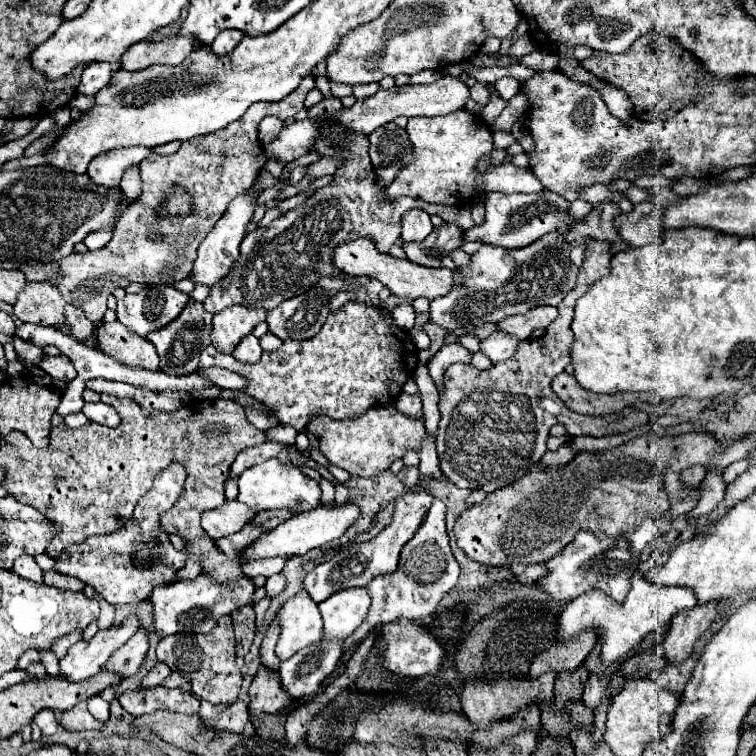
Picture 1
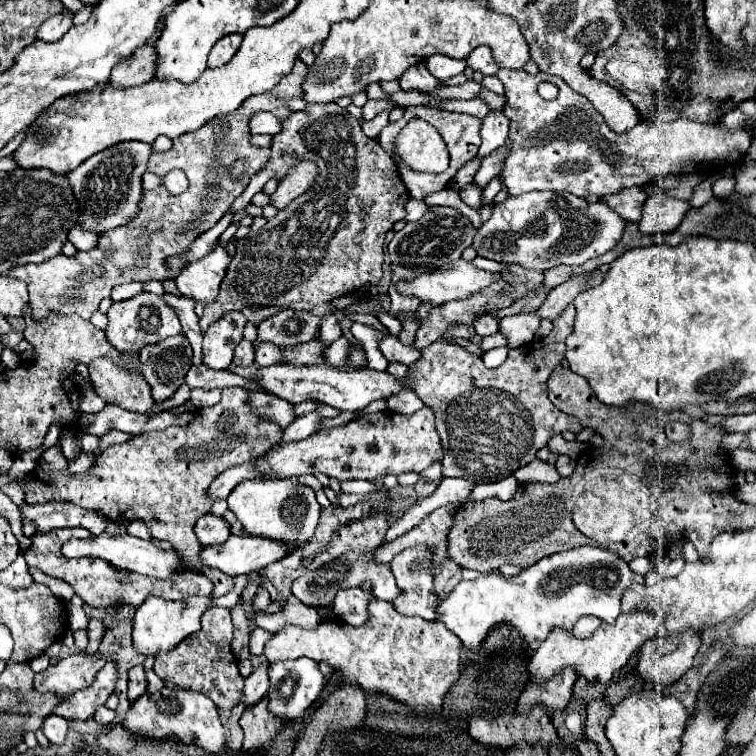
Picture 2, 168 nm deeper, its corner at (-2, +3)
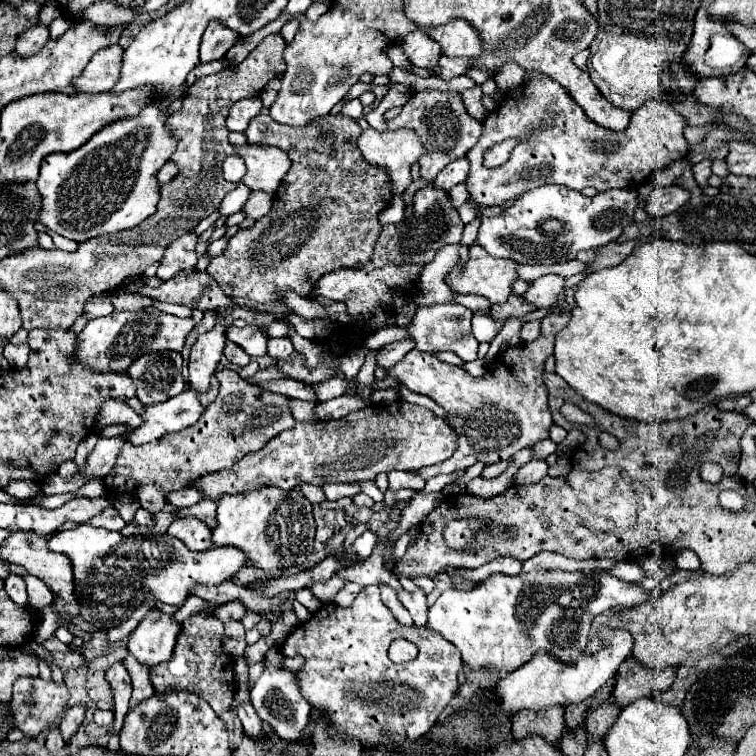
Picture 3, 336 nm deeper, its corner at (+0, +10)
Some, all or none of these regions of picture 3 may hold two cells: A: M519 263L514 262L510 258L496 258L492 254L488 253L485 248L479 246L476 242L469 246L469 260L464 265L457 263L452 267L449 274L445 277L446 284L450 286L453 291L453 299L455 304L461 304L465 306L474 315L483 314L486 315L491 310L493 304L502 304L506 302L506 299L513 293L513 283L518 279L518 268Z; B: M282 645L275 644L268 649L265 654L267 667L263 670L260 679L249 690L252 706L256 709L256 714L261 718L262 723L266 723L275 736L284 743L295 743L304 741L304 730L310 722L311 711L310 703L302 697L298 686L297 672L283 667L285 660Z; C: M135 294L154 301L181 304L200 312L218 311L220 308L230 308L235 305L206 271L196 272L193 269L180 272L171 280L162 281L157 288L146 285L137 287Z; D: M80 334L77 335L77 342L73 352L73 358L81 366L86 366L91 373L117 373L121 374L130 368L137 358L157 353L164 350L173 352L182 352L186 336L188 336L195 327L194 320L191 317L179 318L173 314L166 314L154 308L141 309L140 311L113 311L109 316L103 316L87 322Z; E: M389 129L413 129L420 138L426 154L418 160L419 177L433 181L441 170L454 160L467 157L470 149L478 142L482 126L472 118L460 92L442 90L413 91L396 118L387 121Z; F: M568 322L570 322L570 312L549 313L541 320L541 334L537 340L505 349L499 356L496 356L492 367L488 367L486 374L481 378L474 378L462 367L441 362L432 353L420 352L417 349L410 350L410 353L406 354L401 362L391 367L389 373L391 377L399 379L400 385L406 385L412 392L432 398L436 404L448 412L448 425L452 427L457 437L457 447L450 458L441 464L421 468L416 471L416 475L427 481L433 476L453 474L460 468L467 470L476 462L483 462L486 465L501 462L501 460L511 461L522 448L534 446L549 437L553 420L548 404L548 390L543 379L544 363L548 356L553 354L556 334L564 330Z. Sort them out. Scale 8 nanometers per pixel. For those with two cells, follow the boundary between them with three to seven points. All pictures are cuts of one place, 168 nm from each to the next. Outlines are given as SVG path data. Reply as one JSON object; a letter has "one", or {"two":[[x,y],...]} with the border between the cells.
{"A":{"two":[[453,293],[479,294],[484,296],[492,305]]},"B":"one","C":"one","D":"one","E":"one","F":"one"}

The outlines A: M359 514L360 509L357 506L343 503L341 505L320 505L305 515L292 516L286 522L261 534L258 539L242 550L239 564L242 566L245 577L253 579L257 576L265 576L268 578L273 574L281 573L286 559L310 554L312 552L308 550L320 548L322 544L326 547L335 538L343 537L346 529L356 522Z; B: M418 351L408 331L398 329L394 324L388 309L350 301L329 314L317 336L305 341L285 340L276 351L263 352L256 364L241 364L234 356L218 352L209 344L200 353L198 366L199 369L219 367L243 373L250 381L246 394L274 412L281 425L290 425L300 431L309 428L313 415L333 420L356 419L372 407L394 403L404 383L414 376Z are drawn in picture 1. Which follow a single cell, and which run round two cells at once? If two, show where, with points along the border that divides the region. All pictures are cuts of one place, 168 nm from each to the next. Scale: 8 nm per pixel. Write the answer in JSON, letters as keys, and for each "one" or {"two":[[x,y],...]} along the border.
{"A":{"two":[[285,559],[280,556],[261,558],[241,565]]},"B":"one"}

